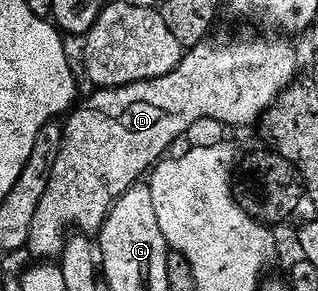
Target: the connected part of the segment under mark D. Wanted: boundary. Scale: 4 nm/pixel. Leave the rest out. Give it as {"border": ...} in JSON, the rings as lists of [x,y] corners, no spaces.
{"border":[[[252,32],[216,39],[206,39],[197,48],[187,49],[180,65],[160,80],[143,80],[124,88],[102,88],[93,91],[89,100],[79,101],[78,107],[67,117],[64,145],[58,150],[58,162],[54,162],[54,170],[50,170],[50,186],[46,186],[46,194],[42,194],[42,203],[30,226],[26,252],[33,256],[33,261],[52,262],[63,256],[66,237],[73,230],[80,234],[99,233],[118,198],[141,183],[160,163],[167,153],[164,151],[175,140],[183,141],[195,123],[213,119],[229,129],[244,128],[255,120],[257,123],[280,93],[297,79],[296,52],[284,41],[287,39],[271,40]]]}

